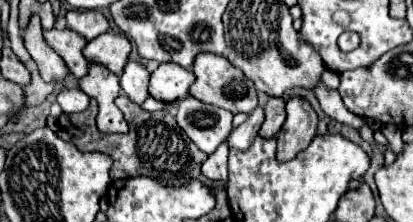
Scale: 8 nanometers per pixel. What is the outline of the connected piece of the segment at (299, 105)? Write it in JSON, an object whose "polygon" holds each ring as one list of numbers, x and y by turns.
{"polygon":[[298,97,290,99,286,103,286,113,288,113,288,119,282,125,280,133,276,135,276,141,278,141,276,157,280,163,290,161,302,149,306,149,308,143,314,139,316,125,318,125,316,111,304,99,298,99]]}

